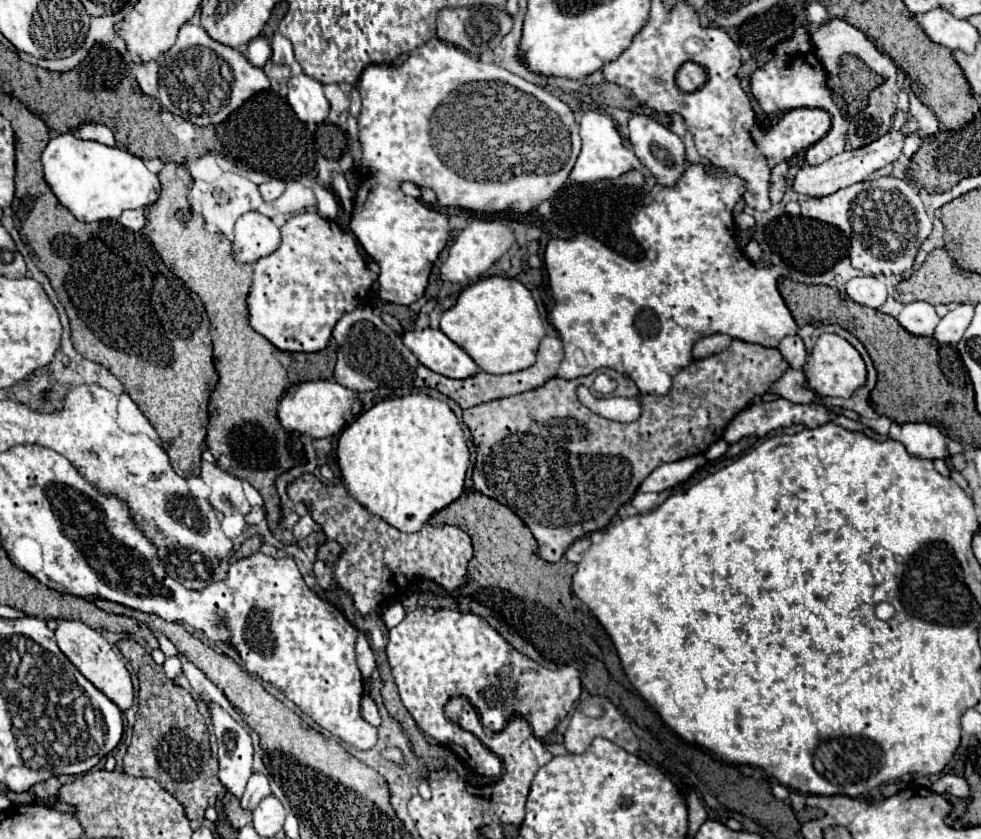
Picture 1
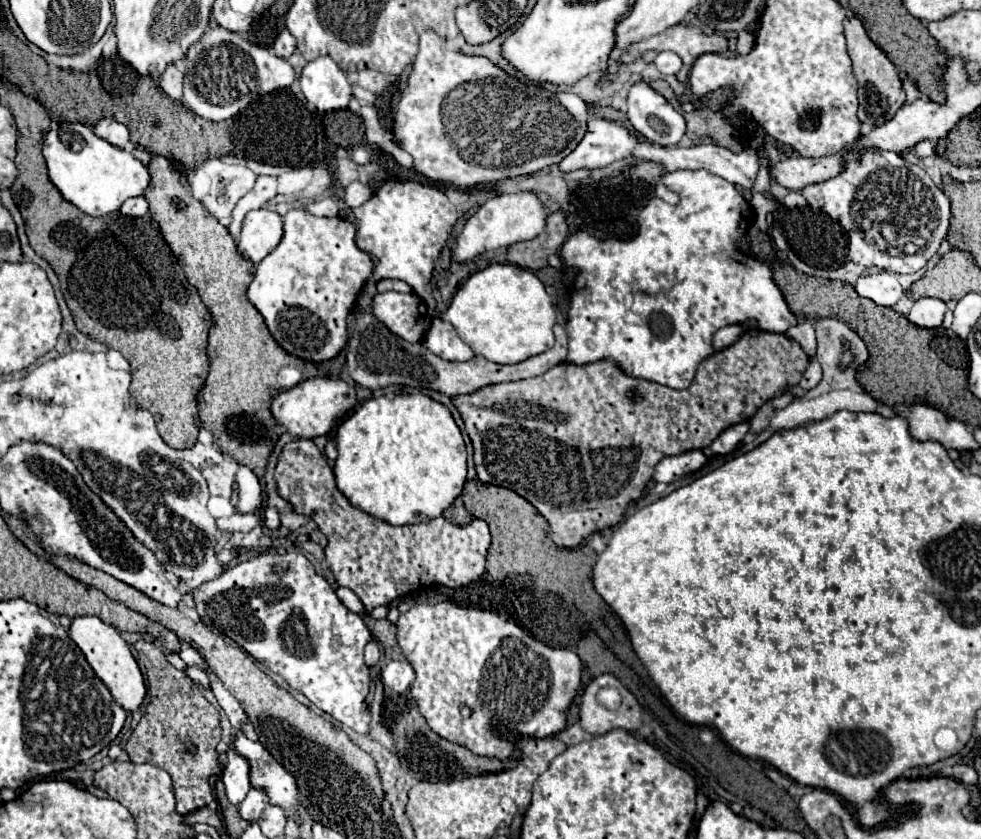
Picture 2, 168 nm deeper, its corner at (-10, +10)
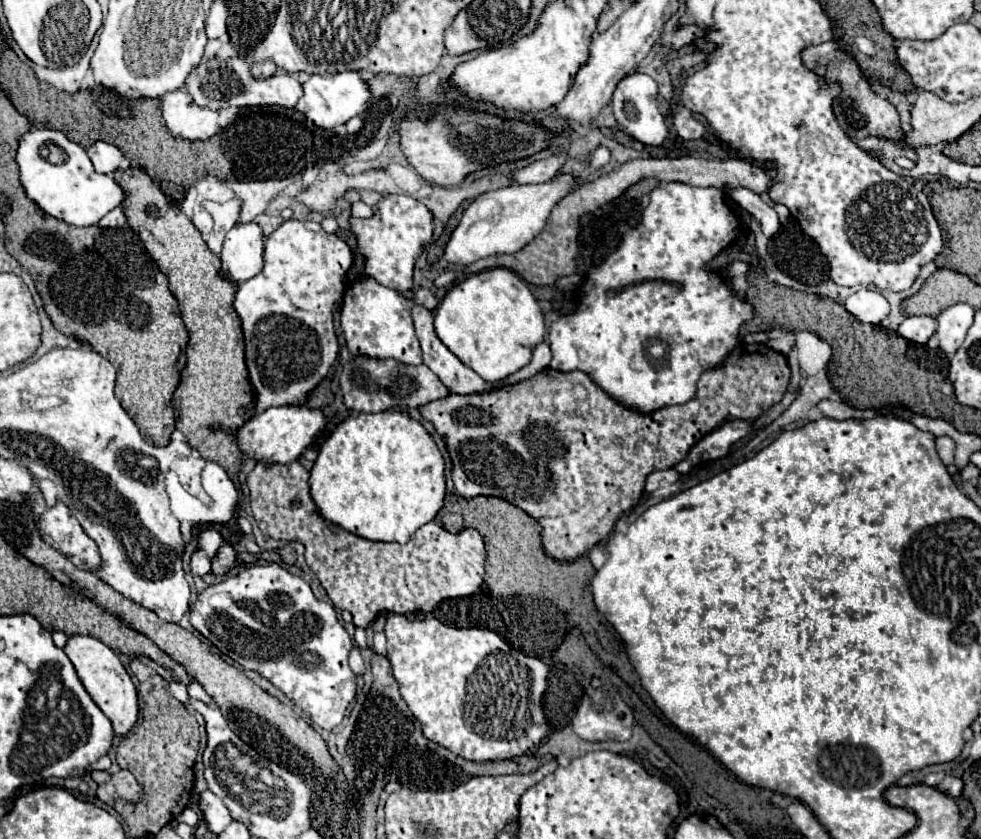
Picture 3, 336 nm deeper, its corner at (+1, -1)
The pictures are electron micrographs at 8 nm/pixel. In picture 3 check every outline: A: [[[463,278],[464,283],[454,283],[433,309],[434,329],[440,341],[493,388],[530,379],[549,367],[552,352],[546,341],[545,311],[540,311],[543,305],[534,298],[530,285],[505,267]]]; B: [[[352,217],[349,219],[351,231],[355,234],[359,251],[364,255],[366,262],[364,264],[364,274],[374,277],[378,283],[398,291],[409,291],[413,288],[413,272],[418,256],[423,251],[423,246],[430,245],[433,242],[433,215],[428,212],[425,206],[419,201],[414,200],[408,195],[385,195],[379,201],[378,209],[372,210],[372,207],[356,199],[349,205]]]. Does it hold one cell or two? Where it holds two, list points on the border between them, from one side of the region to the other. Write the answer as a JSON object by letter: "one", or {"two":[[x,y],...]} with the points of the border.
{"A":{"two":[[545,341],[540,342],[532,350],[531,358],[526,364],[492,384]]},"B":{"two":[[375,210],[373,215],[365,218],[352,216]]}}

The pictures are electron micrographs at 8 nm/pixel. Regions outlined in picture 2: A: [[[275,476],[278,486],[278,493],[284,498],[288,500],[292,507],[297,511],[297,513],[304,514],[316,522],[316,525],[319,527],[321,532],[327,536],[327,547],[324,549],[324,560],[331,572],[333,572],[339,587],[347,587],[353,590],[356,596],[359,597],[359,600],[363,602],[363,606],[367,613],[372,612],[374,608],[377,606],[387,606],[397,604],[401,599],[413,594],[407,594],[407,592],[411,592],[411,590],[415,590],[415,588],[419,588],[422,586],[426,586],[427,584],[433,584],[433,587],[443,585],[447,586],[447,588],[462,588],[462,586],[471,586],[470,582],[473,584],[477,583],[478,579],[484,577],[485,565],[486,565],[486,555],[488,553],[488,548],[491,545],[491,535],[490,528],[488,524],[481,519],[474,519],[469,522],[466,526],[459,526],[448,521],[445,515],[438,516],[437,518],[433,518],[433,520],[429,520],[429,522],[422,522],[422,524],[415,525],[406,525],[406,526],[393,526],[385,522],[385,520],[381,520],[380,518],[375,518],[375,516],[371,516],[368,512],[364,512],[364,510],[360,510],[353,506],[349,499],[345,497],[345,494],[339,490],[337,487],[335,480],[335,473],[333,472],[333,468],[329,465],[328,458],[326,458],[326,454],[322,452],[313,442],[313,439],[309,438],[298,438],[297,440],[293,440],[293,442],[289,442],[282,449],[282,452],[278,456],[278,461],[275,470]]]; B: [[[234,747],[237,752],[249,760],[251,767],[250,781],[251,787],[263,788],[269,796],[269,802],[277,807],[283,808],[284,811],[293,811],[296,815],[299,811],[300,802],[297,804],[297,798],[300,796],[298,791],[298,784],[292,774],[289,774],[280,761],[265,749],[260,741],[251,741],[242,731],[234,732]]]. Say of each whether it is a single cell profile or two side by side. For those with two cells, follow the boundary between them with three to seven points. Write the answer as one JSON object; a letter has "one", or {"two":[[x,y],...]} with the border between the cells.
{"A":"one","B":"one"}

